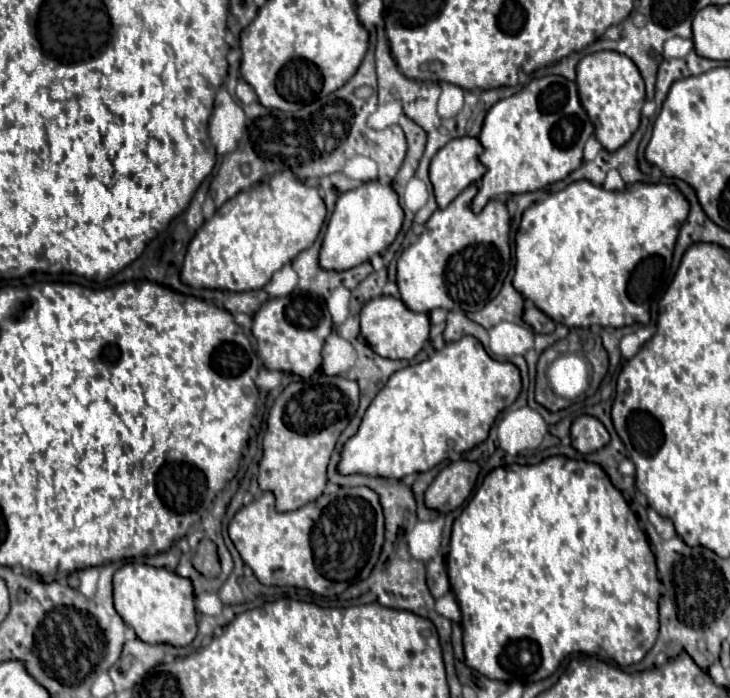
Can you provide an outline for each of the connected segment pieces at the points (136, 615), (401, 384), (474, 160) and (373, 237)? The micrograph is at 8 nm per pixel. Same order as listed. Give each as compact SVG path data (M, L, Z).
M136 562L124 564L114 574L114 606L122 620L136 630L138 638L148 644L166 642L172 646L188 646L196 638L198 612L192 582L166 568Z
M462 336L460 340L448 342L442 350L436 350L424 362L406 366L390 376L386 386L368 406L356 436L344 444L340 472L396 476L396 480L402 480L412 472L426 472L442 460L450 458L452 452L464 454L466 450L484 442L496 416L516 400L520 388L522 380L518 368L510 362L492 360L478 338Z
M472 136L454 138L444 148L440 148L440 152L436 152L436 156L432 158L432 164L430 164L430 180L432 180L436 202L440 208L446 208L464 188L468 188L470 184L476 184L480 180L480 176L484 176L486 168L480 162L480 152L484 152L484 148L482 148L480 140L472 138Z
M366 182L342 194L326 228L320 250L320 266L328 270L348 270L362 264L364 260L370 260L374 254L382 254L398 236L402 220L404 212L400 208L398 194L388 182Z

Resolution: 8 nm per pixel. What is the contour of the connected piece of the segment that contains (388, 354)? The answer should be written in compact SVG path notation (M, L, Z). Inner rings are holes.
M378 296L364 304L360 312L360 328L362 336L366 336L368 344L376 354L392 360L410 360L422 350L424 342L428 340L430 320L424 312L412 312L400 298Z

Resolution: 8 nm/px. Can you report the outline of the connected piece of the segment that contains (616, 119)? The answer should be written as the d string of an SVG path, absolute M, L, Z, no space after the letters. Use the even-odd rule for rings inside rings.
M602 50L584 56L578 62L576 72L578 72L576 82L578 82L580 100L590 120L594 122L596 138L604 148L614 152L616 148L620 148L630 140L630 136L636 132L640 124L640 110L646 100L646 90L640 70L626 54L614 50Z

